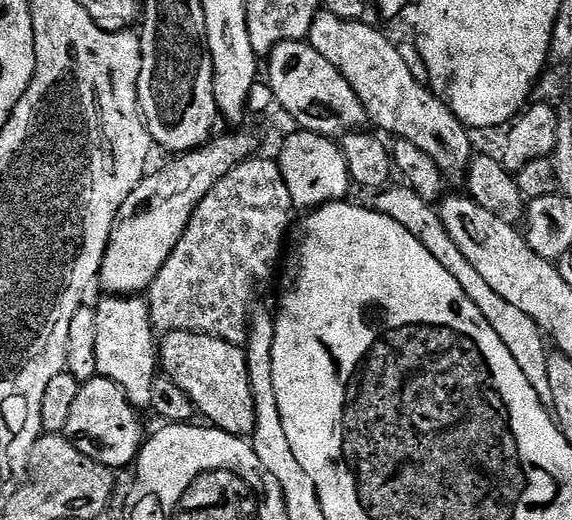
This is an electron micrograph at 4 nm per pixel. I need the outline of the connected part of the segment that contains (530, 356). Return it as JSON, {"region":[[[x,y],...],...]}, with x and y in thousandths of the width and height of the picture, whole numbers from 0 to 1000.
{"region":[[[717,362],[682,365],[678,363],[668,375],[668,379],[671,377],[671,392],[668,390],[666,396],[670,410],[687,423],[694,423],[715,446],[722,446],[722,454],[729,454],[736,462],[736,469],[743,469],[743,477],[750,477],[755,492],[802,540],[806,554],[827,577],[827,585],[834,585],[834,592],[844,602],[848,615],[855,615],[855,623],[869,638],[869,646],[876,646],[883,669],[890,669],[897,692],[904,692],[904,700],[911,708],[911,715],[918,715],[925,738],[932,738],[932,746],[946,762],[962,760],[962,712],[956,706],[958,660],[941,623],[925,608],[918,608],[918,600],[911,600],[911,592],[897,592],[890,585],[890,577],[869,569],[869,562],[862,562],[862,554],[855,554],[855,546],[848,546],[841,523],[834,523],[834,515],[827,515],[827,508],[820,508],[820,500],[813,500],[806,477],[799,477],[799,469],[792,469],[792,454],[785,454],[785,446],[767,419],[766,402],[755,390],[745,388],[734,373],[727,373]]]}

